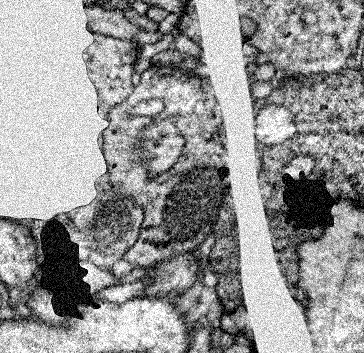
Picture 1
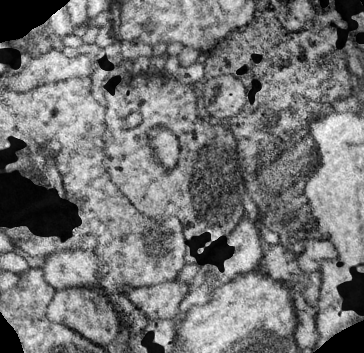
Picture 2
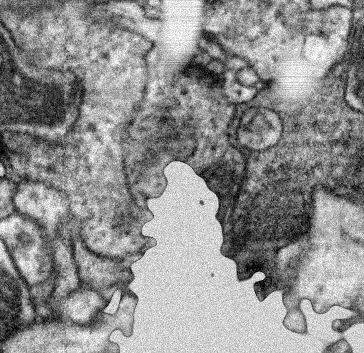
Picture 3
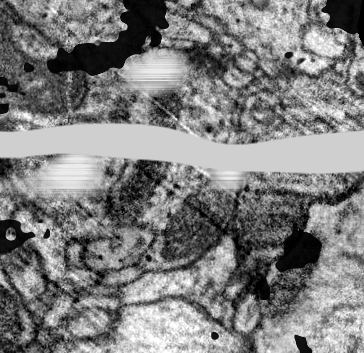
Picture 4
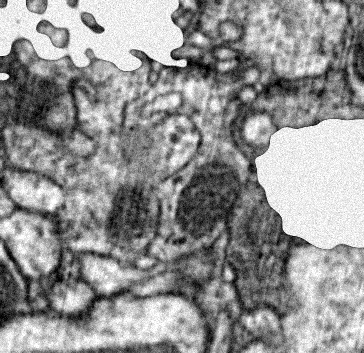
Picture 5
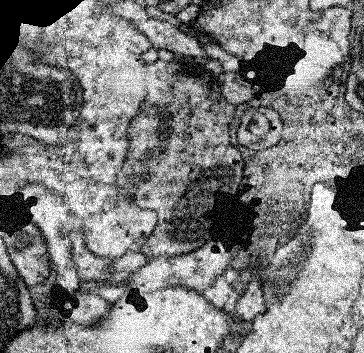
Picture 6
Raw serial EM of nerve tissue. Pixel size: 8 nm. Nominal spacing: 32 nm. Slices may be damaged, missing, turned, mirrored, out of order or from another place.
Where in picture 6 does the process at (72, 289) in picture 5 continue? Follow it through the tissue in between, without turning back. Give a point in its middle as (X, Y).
(86, 310)

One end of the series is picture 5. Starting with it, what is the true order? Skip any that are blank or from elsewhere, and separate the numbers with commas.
5, 1, 2, 3, 6, 4

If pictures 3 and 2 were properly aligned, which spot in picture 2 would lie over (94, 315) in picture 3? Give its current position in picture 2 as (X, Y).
(177, 341)

